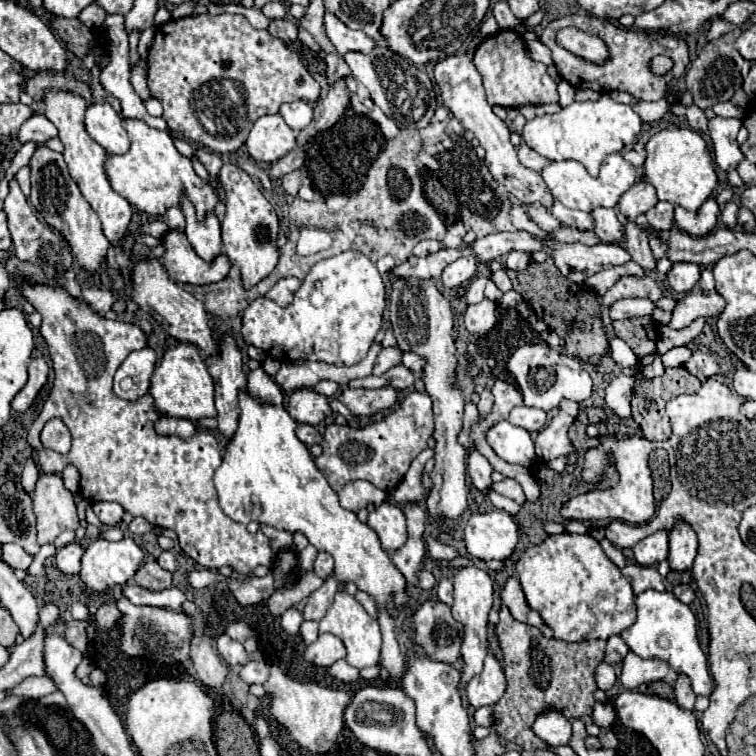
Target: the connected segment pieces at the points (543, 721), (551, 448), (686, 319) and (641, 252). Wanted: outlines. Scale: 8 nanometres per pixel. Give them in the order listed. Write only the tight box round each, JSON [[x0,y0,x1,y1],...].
[[532,708,572,748],[536,400,578,462],[668,290,726,330],[624,220,656,270]]

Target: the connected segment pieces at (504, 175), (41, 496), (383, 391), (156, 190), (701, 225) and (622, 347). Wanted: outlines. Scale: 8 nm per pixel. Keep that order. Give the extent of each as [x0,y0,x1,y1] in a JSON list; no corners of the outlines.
[[434,52,554,210],[32,474,80,544],[338,388,398,416],[106,120,218,220],[674,198,720,236],[610,338,638,368]]

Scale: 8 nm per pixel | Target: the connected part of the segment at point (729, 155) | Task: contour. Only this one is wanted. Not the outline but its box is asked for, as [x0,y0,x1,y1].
[708,118,744,172]

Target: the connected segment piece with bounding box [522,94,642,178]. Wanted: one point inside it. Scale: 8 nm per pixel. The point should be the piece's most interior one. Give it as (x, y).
(587, 132)

